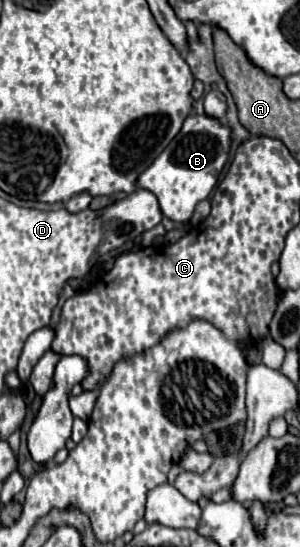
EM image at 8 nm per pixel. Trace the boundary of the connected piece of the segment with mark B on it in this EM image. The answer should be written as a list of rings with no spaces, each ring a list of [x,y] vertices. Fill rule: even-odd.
[[[191,114],[181,132],[171,140],[171,144],[155,158],[155,162],[137,178],[137,186],[153,192],[159,200],[163,216],[173,222],[187,222],[195,206],[209,198],[217,184],[217,178],[229,156],[229,134],[231,130],[219,120],[209,116]]]

